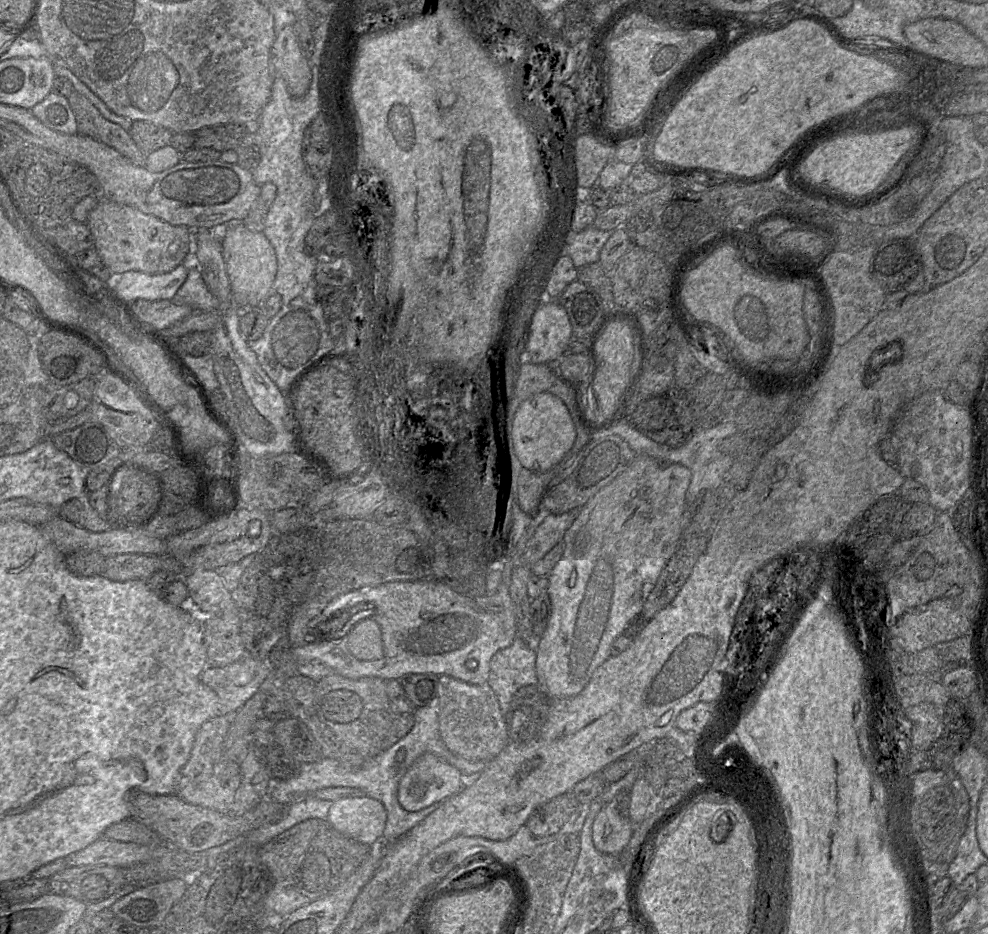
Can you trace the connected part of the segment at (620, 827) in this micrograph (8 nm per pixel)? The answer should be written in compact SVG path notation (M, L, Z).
M604 805L604 807L601 809L601 811L596 816L593 822L592 826L593 843L599 852L608 855L619 856L629 844L633 831L634 831L634 825L629 819L629 811L628 811L628 816L622 816L615 807Z

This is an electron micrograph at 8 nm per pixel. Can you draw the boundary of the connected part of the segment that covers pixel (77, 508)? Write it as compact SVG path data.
M87 496L74 498L58 510L58 516L90 532L100 533L109 530L106 520L90 505Z

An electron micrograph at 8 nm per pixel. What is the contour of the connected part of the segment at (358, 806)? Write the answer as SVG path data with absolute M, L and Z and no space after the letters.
M347 797L333 802L327 821L343 835L372 845L383 839L387 812L372 797Z

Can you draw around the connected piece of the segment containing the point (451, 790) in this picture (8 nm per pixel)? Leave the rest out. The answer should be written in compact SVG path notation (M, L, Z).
M432 753L418 757L402 777L398 787L400 805L409 812L416 812L443 801L464 787L464 776L451 764Z

